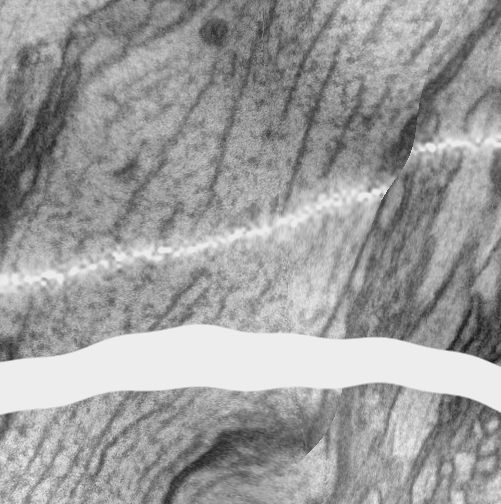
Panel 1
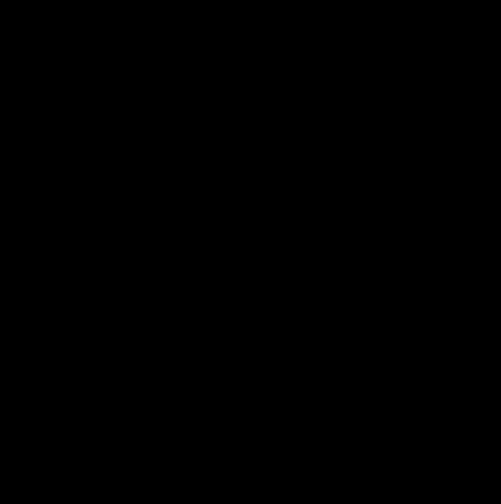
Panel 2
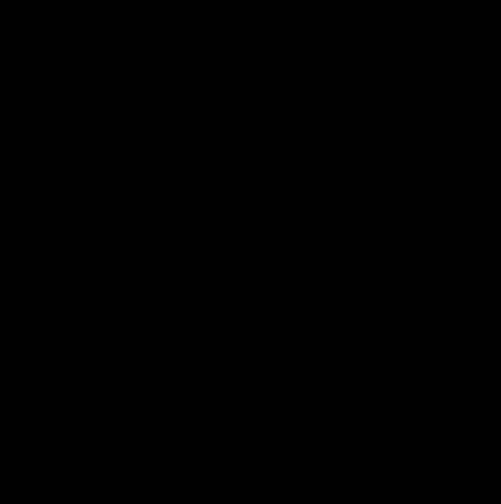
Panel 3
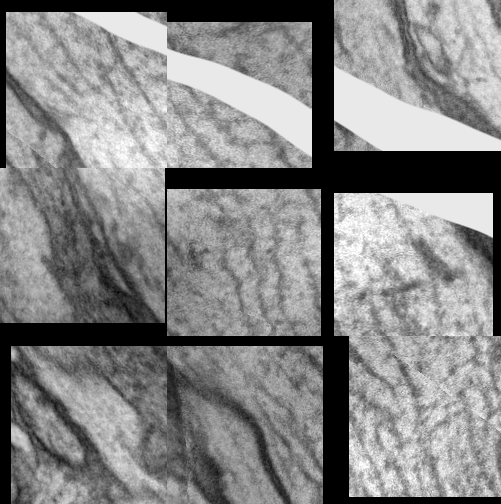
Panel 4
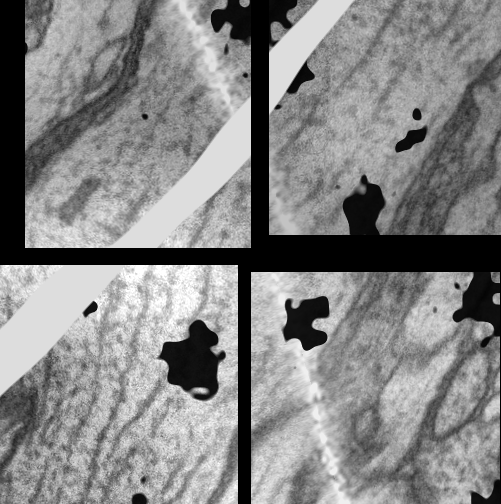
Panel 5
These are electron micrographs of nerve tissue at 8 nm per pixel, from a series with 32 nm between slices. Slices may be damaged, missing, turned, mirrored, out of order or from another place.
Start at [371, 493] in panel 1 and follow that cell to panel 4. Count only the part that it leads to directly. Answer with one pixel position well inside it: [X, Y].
[158, 450]

